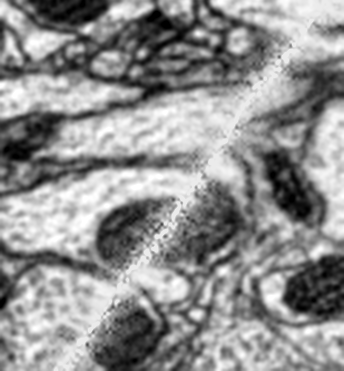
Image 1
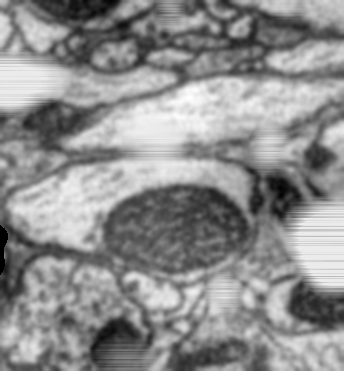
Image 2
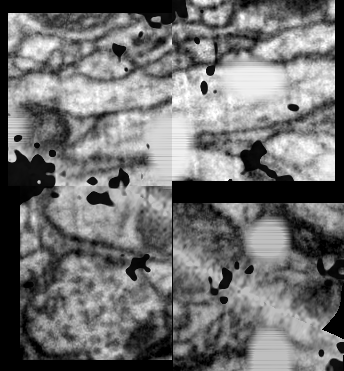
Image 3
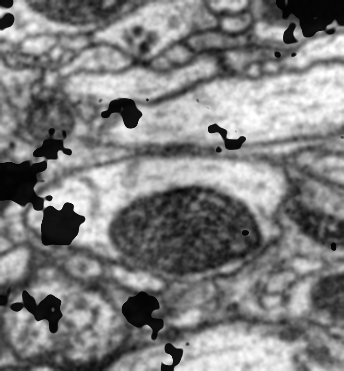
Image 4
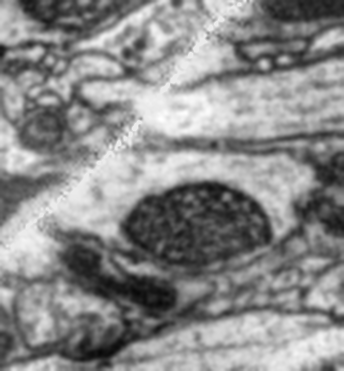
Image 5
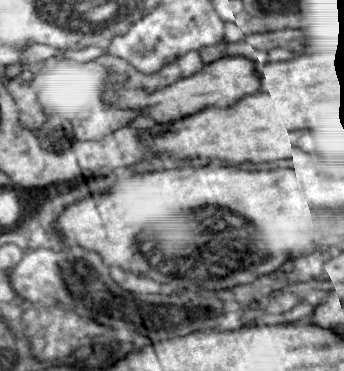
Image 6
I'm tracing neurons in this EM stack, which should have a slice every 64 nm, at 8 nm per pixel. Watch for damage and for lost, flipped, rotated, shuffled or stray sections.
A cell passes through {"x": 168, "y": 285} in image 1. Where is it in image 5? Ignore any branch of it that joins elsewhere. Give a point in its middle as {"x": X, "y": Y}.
{"x": 139, "y": 269}

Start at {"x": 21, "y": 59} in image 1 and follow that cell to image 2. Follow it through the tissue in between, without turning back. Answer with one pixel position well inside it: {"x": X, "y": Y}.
{"x": 16, "y": 49}

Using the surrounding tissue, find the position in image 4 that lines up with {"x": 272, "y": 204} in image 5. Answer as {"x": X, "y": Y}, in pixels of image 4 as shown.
{"x": 266, "y": 210}

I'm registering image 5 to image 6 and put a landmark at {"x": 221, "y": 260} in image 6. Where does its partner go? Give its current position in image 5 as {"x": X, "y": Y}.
{"x": 221, "y": 241}

